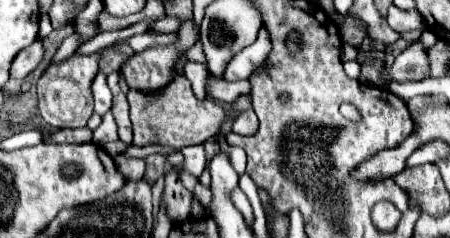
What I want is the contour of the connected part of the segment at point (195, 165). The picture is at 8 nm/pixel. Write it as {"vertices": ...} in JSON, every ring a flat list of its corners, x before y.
{"vertices":[[198,144,198,146,186,146,182,148,182,154,186,158,184,166,178,168,180,170,188,170,190,174,194,174,196,178,202,174,202,170,206,168,206,152,204,152,204,146]]}

